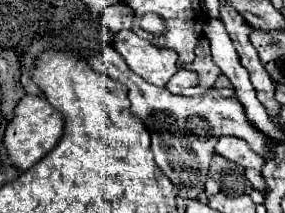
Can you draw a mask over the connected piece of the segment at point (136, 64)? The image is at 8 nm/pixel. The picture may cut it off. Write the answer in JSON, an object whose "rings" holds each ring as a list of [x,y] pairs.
{"rings":[[[130,30],[116,34],[114,48],[126,60],[130,70],[142,76],[148,84],[166,86],[168,80],[178,72],[178,54],[174,54],[174,50],[158,48]]]}

